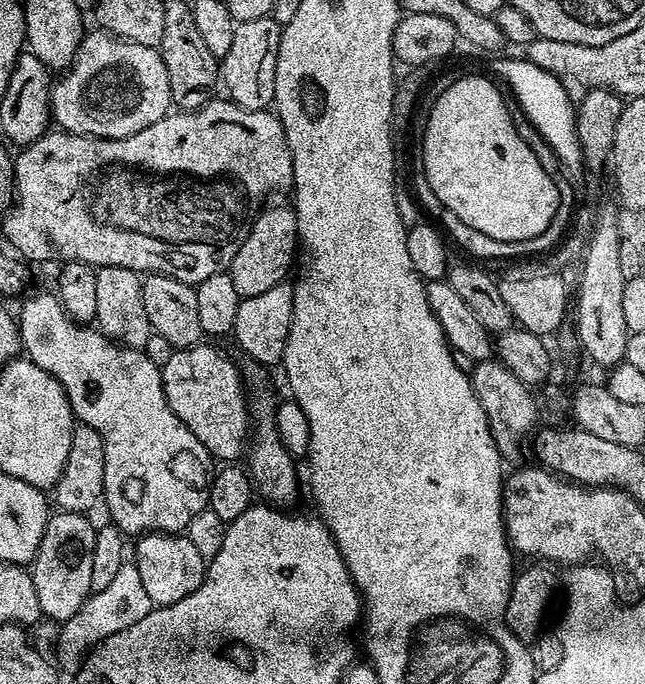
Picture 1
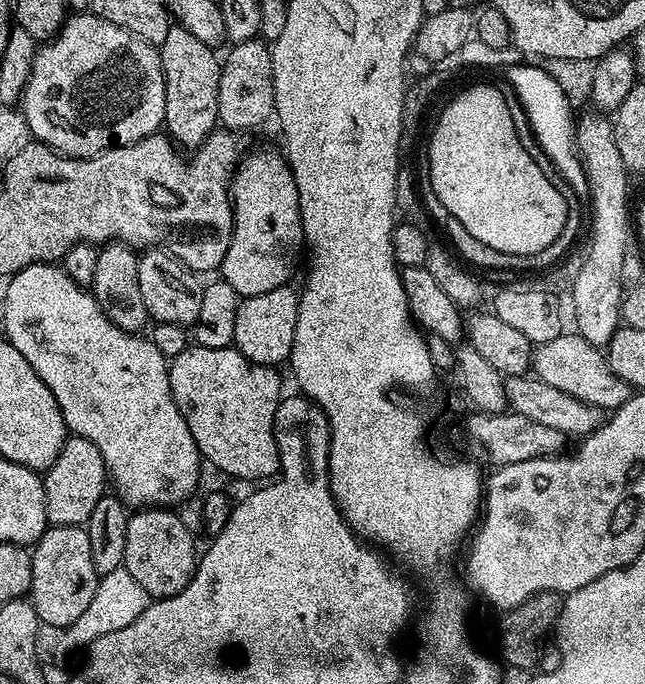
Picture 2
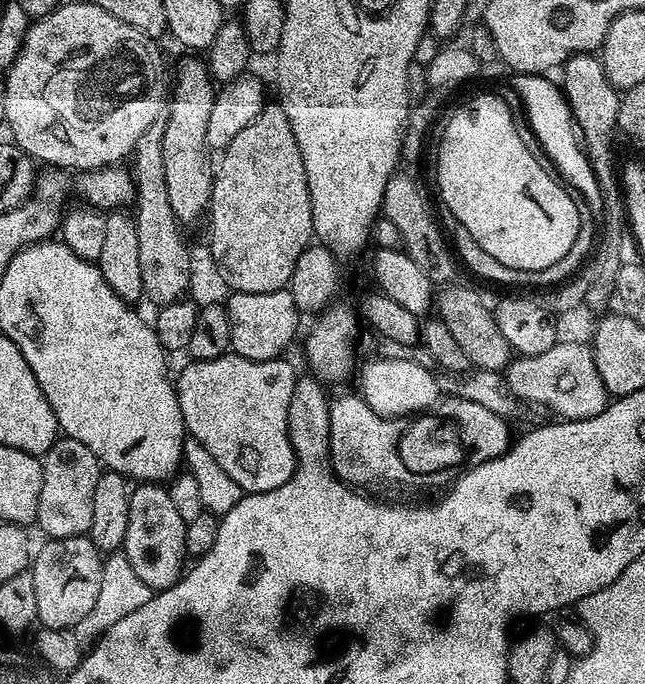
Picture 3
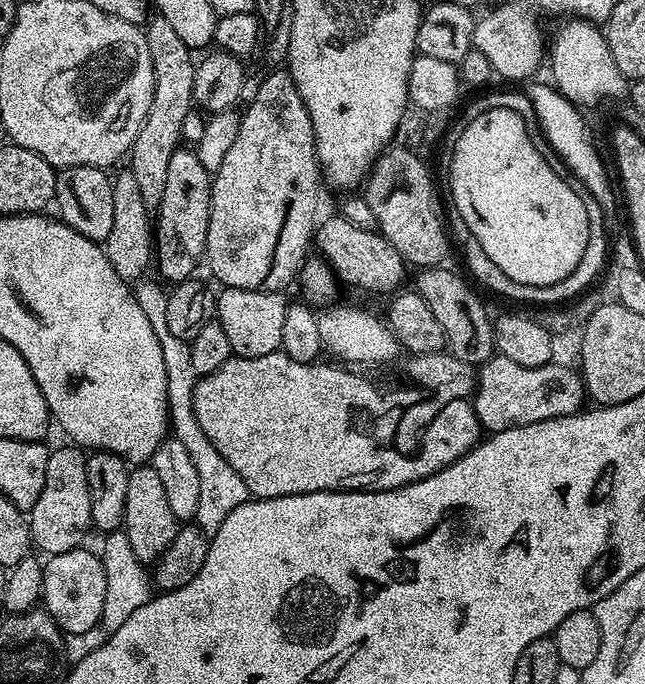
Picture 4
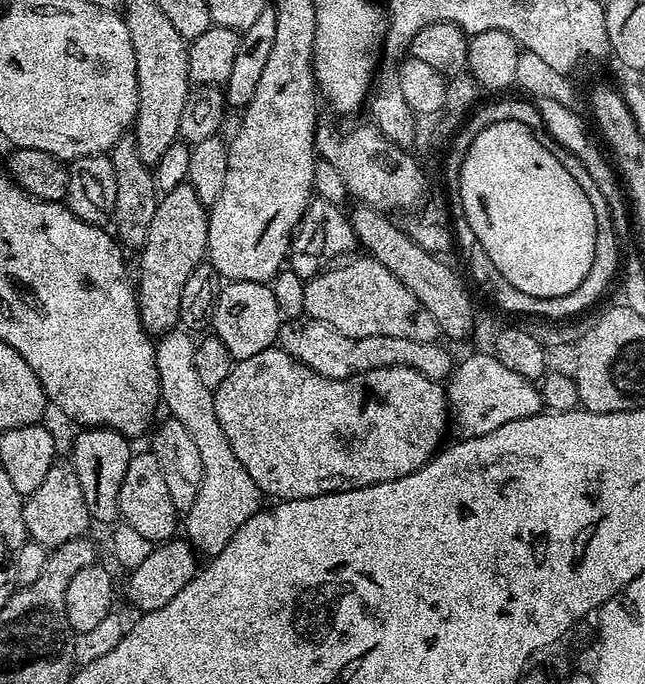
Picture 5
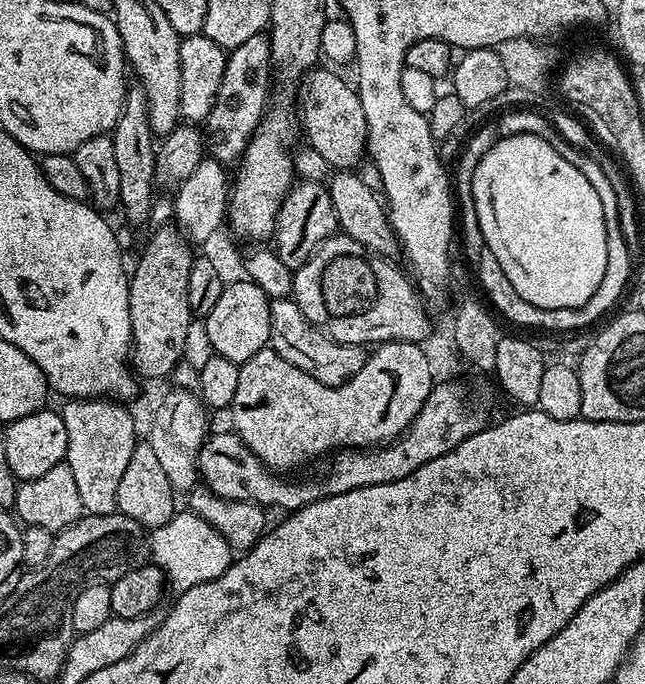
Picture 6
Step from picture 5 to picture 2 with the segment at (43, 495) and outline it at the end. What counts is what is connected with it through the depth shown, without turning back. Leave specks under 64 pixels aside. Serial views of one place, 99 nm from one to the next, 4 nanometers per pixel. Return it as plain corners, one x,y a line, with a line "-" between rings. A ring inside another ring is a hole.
69,435
62,450
58,450
58,458
43,473
42,479
49,525
78,528
88,523
94,506
106,495
110,477
102,458
102,450
98,450
98,446
86,438

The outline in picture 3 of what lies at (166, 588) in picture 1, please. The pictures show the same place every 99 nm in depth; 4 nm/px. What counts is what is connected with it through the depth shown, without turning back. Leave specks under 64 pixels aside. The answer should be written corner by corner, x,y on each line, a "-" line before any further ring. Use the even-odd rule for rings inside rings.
140,482
129,491
129,522
122,551
130,558
134,574
153,590
163,590
180,581
186,563
187,524
174,510
167,487
160,482

